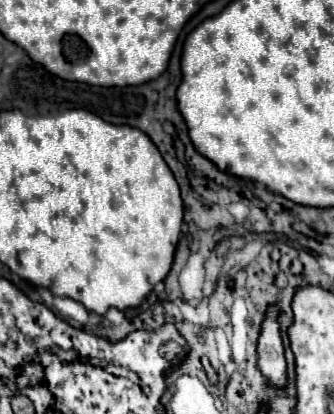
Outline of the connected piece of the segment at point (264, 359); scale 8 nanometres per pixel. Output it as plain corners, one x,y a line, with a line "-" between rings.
278,306
270,308
262,332
260,332
260,342
258,342
258,366
260,372
270,380
274,386
284,386
286,384
286,362
284,362
284,348
282,348
282,338
280,330
276,324
278,316

